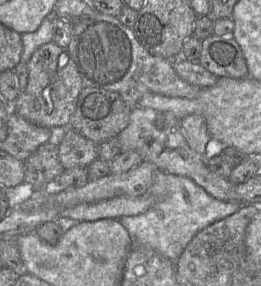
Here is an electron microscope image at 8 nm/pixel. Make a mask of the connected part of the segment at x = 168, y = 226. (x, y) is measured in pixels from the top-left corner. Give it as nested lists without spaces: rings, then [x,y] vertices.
[[[159,171],[148,192],[155,198],[155,203],[146,212],[122,217],[118,220],[133,240],[133,245],[143,246],[177,262],[179,256],[191,241],[205,227],[224,219],[242,207],[239,202],[224,202],[208,194],[190,178]]]

